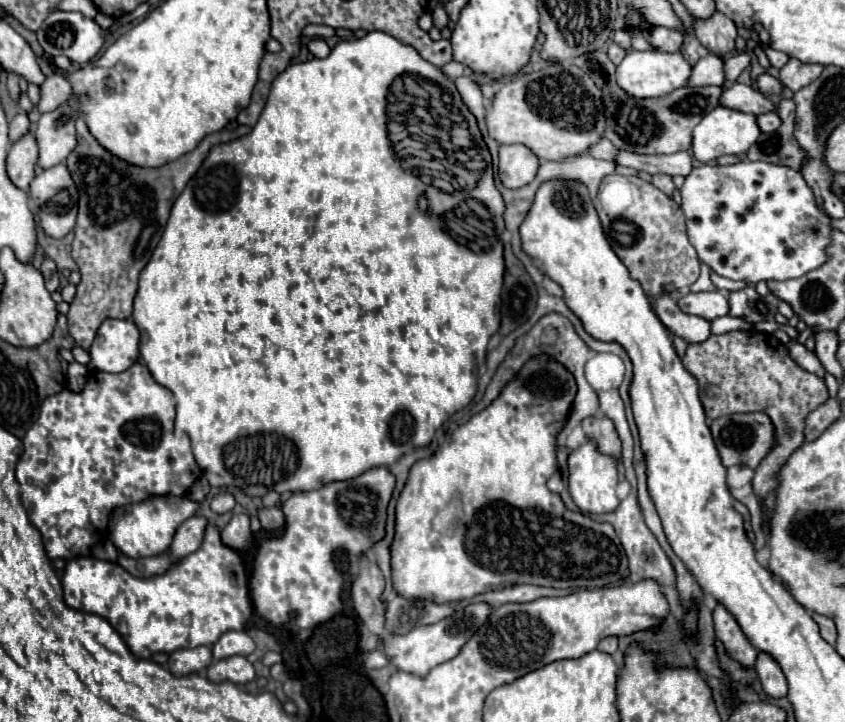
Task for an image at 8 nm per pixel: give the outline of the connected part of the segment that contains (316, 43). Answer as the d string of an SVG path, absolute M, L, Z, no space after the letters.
M319 38L311 40L311 42L307 44L307 48L309 48L309 52L311 52L315 58L325 58L325 56L331 52L331 48L325 44L325 40L319 40Z

